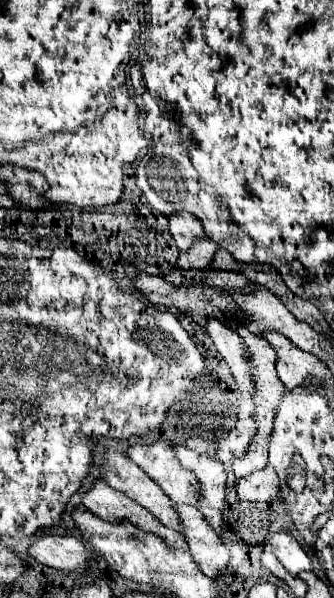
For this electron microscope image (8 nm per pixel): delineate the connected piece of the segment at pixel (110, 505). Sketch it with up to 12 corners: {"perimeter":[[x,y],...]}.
{"perimeter":[[94,482],[82,502],[112,524],[130,522],[160,536],[170,548],[188,550],[180,532],[162,526],[150,512]]}

